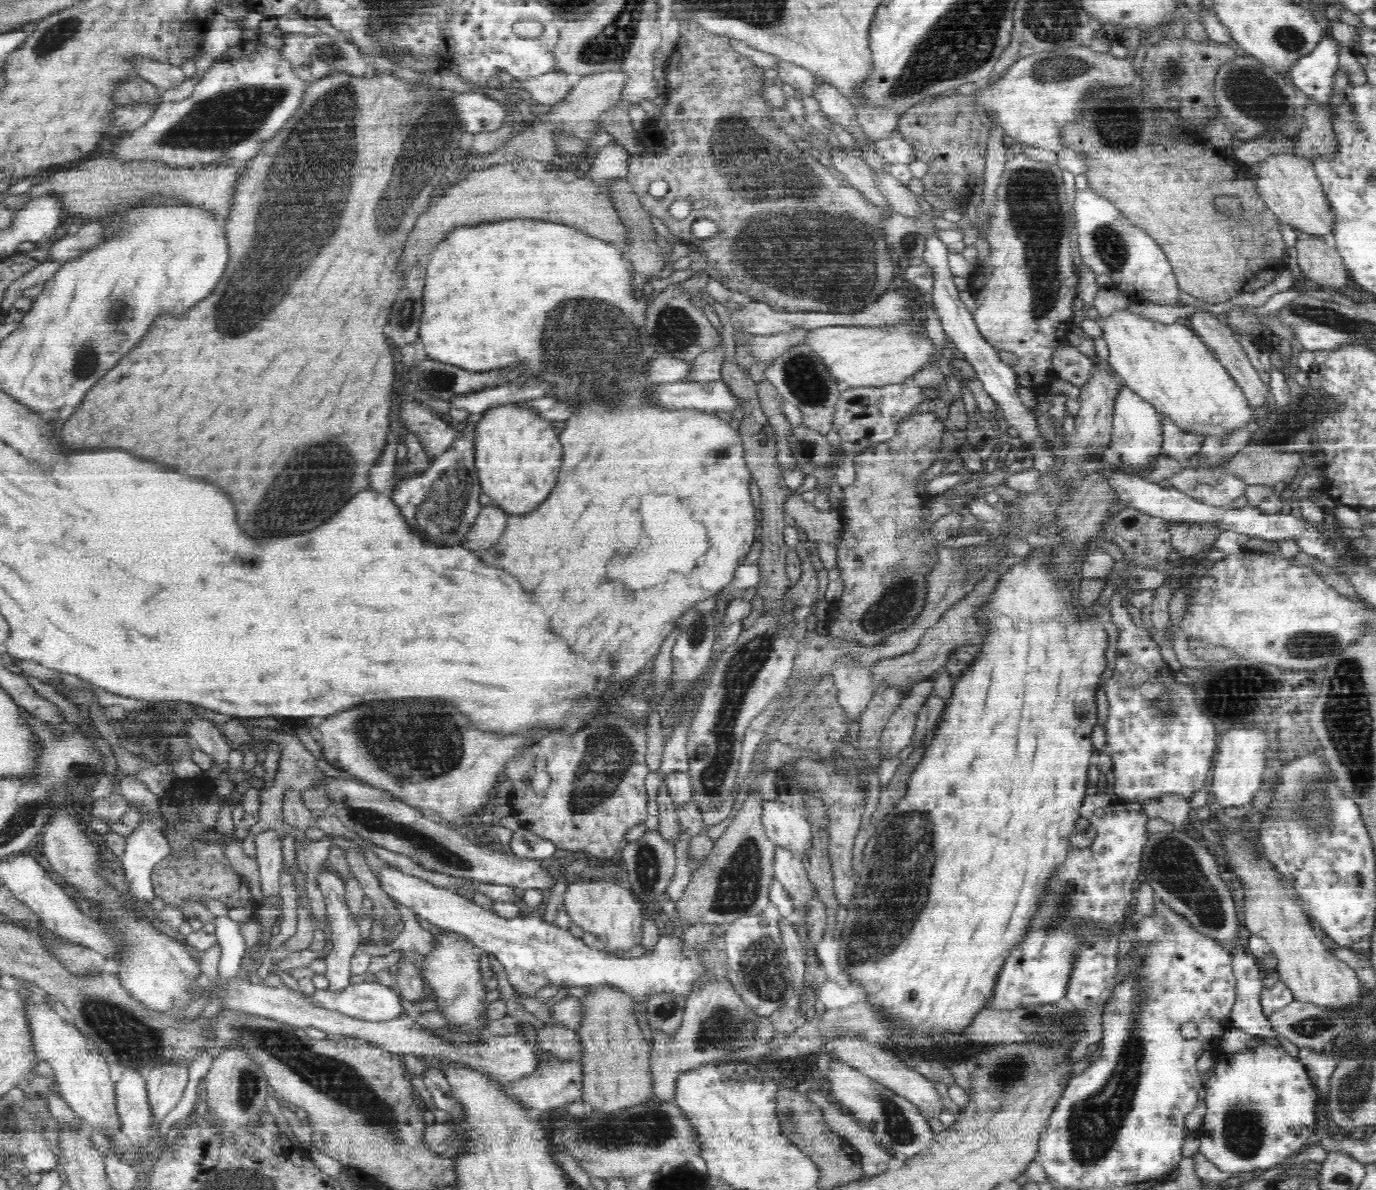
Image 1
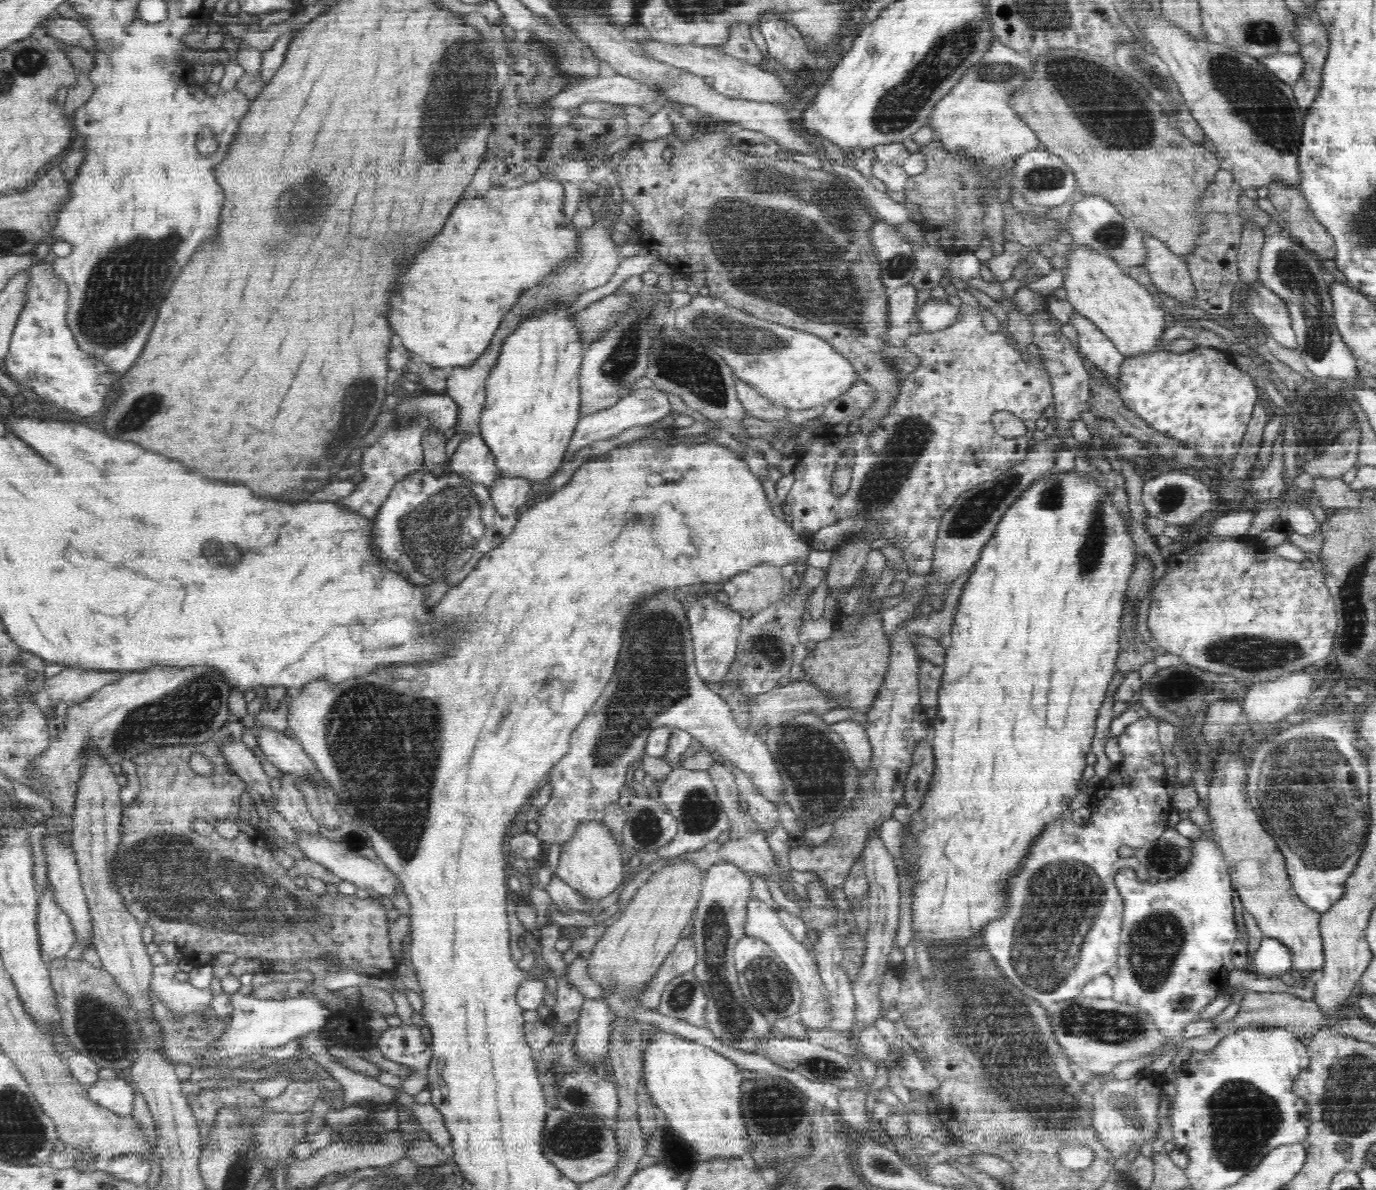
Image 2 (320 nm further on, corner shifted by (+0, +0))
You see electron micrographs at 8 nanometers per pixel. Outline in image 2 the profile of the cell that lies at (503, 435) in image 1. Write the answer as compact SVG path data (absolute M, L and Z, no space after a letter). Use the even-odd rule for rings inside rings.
M560 309L556 314L542 314L538 318L532 318L523 324L511 337L506 339L504 346L501 348L500 356L487 378L487 397L480 412L480 420L477 425L477 433L484 439L484 443L490 449L490 453L494 457L496 469L498 469L498 476L502 478L520 478L524 479L530 486L536 483L542 483L548 480L560 468L564 462L569 442L573 437L576 425L579 421L580 410L582 410L581 396L579 393L579 376L581 369L581 362L583 359L584 349L582 343L578 341L576 329L572 327L573 318L565 316L566 309Z

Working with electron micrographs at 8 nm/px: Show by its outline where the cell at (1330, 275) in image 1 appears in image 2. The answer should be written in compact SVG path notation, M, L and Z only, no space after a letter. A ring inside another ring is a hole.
M1278 186L1269 188L1268 198L1277 213L1284 219L1287 234L1301 244L1318 261L1335 260L1335 238L1313 215L1299 187Z

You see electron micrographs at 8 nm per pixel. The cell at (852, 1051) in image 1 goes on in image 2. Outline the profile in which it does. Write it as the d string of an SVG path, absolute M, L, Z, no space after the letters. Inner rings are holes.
M751 898L747 904L745 934L755 934L755 936L759 936L768 944L771 944L791 972L796 984L800 987L801 998L797 1012L801 1024L806 1029L818 1031L832 1030L836 1026L838 1013L836 1013L836 1007L832 1005L832 996L830 996L827 984L819 975L818 967L809 946L806 943L798 942L792 937L790 932L786 931L784 925L780 923L780 919L776 917L776 911L757 898Z

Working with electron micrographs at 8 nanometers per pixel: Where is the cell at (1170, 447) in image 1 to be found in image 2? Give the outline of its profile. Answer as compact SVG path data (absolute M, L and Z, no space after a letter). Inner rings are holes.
M1194 347L1182 354L1170 351L1125 359L1119 382L1124 404L1152 428L1197 448L1205 458L1233 460L1243 443L1260 394L1229 356Z

